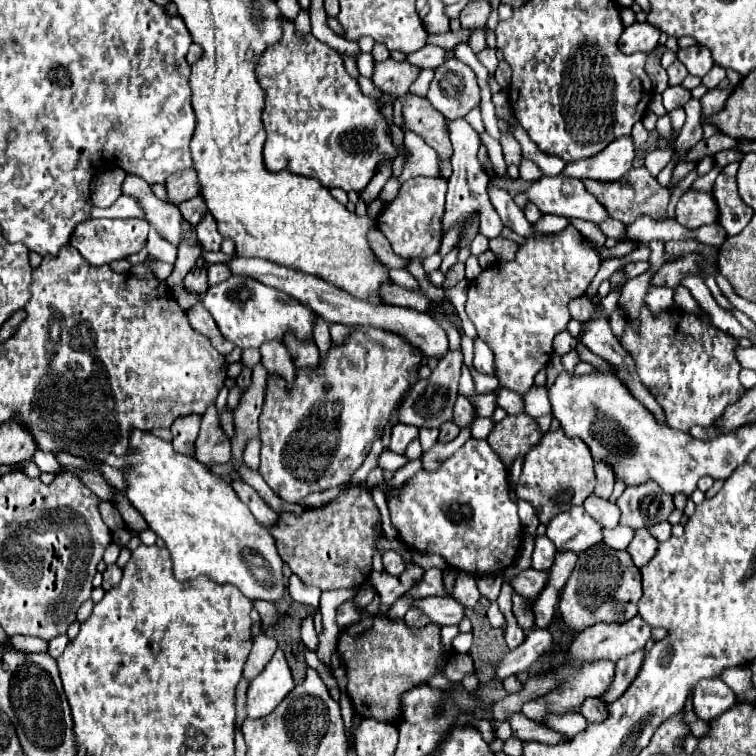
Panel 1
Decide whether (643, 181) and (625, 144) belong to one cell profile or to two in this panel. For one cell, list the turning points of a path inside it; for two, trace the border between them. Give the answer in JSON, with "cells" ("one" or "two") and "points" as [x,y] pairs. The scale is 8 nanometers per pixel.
{"cells":"two","points":[[583,180],[595,179],[596,181],[617,181],[618,179],[621,179],[633,167]]}

